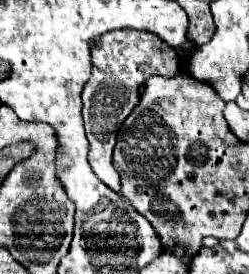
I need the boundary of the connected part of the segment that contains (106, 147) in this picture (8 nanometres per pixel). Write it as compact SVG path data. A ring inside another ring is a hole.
M111 30L111 32L103 34L97 40L97 44L91 50L91 56L93 56L93 74L91 74L91 78L89 78L89 82L85 84L85 90L83 90L83 120L85 120L87 140L91 144L91 148L89 148L89 164L91 164L93 172L113 192L121 194L121 178L119 178L117 168L113 166L113 146L115 146L117 132L119 132L123 120L133 110L133 106L139 102L139 88L145 84L145 80L151 74L163 74L163 76L177 74L179 54L173 48L169 48L165 42L161 42L155 34L141 32L141 30Z

